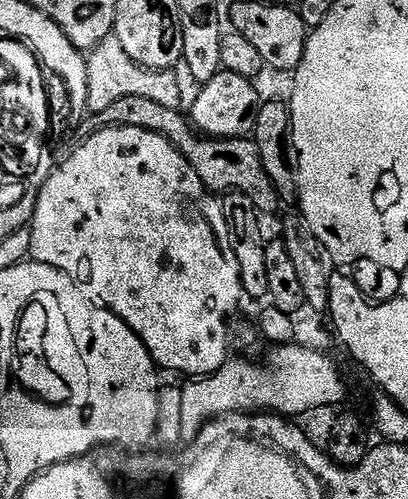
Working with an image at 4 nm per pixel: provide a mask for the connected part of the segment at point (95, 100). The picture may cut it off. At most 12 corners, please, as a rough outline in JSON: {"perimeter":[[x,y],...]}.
{"perimeter":[[107,36],[86,56],[89,113],[122,98],[179,109],[176,72]]}

